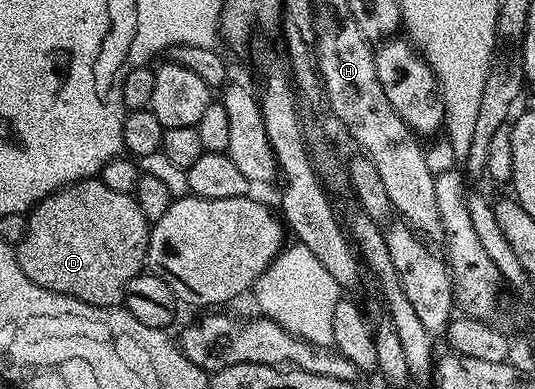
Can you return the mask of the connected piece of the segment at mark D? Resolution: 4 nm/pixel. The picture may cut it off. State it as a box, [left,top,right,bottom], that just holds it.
[16,177,151,307]

